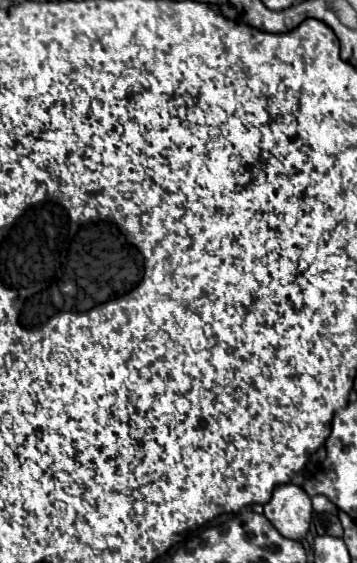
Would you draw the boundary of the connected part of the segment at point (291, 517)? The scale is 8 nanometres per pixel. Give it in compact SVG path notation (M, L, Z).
M280 485L264 505L264 515L286 539L302 541L310 529L312 503L308 493L298 485Z

